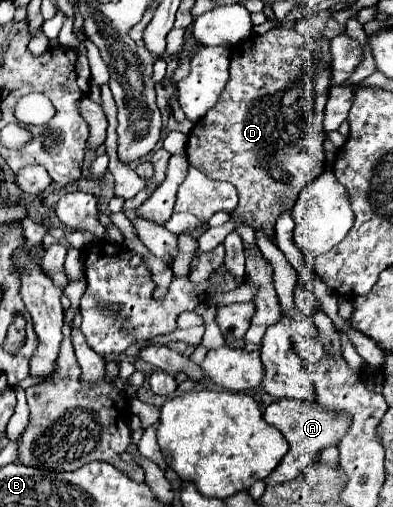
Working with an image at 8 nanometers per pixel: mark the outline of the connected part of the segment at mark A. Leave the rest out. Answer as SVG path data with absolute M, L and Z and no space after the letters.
M279 399L279 401L271 403L263 411L263 419L265 419L265 423L273 425L275 429L279 429L281 435L289 443L287 455L281 459L281 463L277 465L277 469L265 479L265 485L267 487L295 479L303 469L307 469L313 461L319 459L319 453L325 447L337 445L339 437L349 429L349 423L351 423L351 419L349 419L347 413L327 411L321 405L317 405L317 403L313 403L313 407L311 407L311 405L301 403L301 401L295 401L295 399Z

